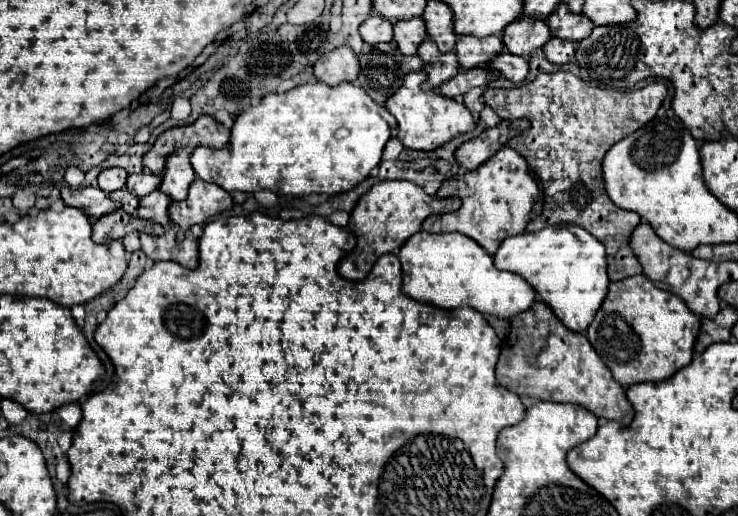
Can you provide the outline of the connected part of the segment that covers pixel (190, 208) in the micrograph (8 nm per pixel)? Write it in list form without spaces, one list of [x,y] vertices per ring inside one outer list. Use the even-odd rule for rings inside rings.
[[[195,179],[189,187],[189,197],[185,201],[173,201],[169,205],[169,217],[181,231],[187,231],[195,223],[205,223],[213,215],[219,215],[233,207],[231,195],[219,185]]]

